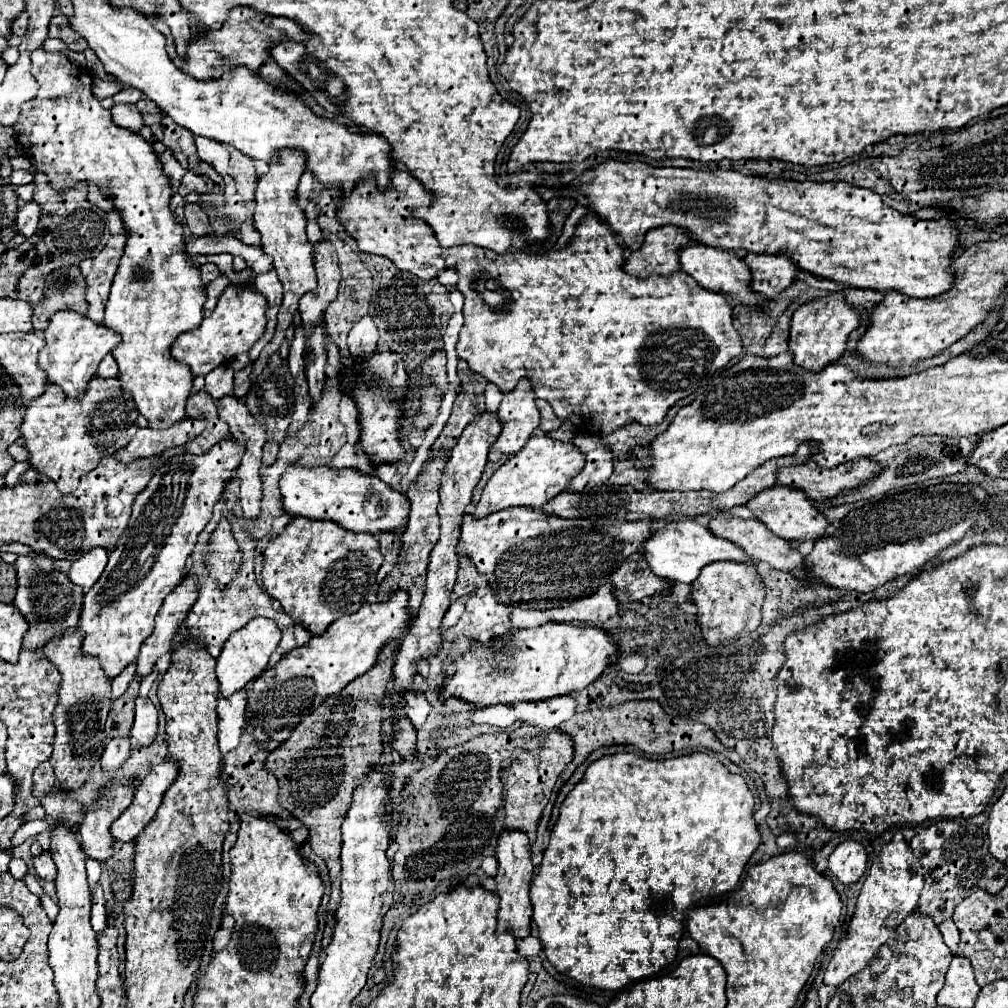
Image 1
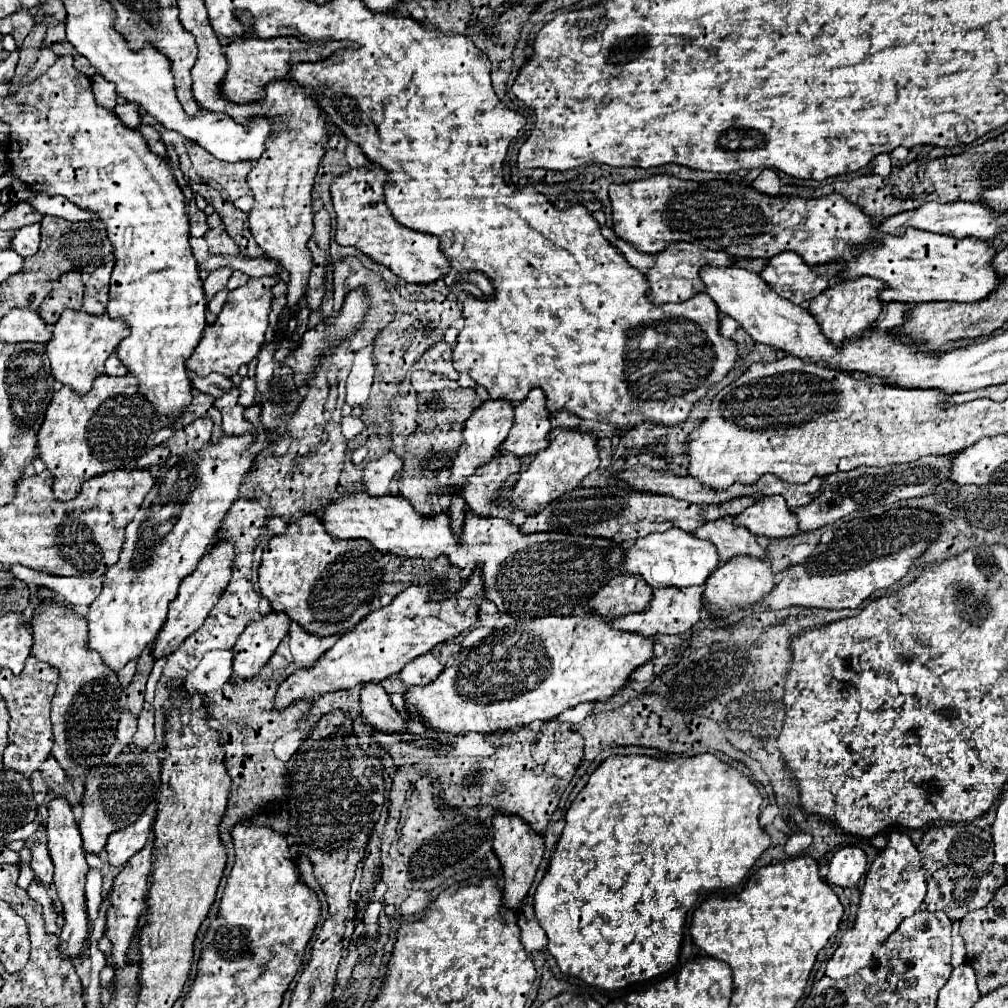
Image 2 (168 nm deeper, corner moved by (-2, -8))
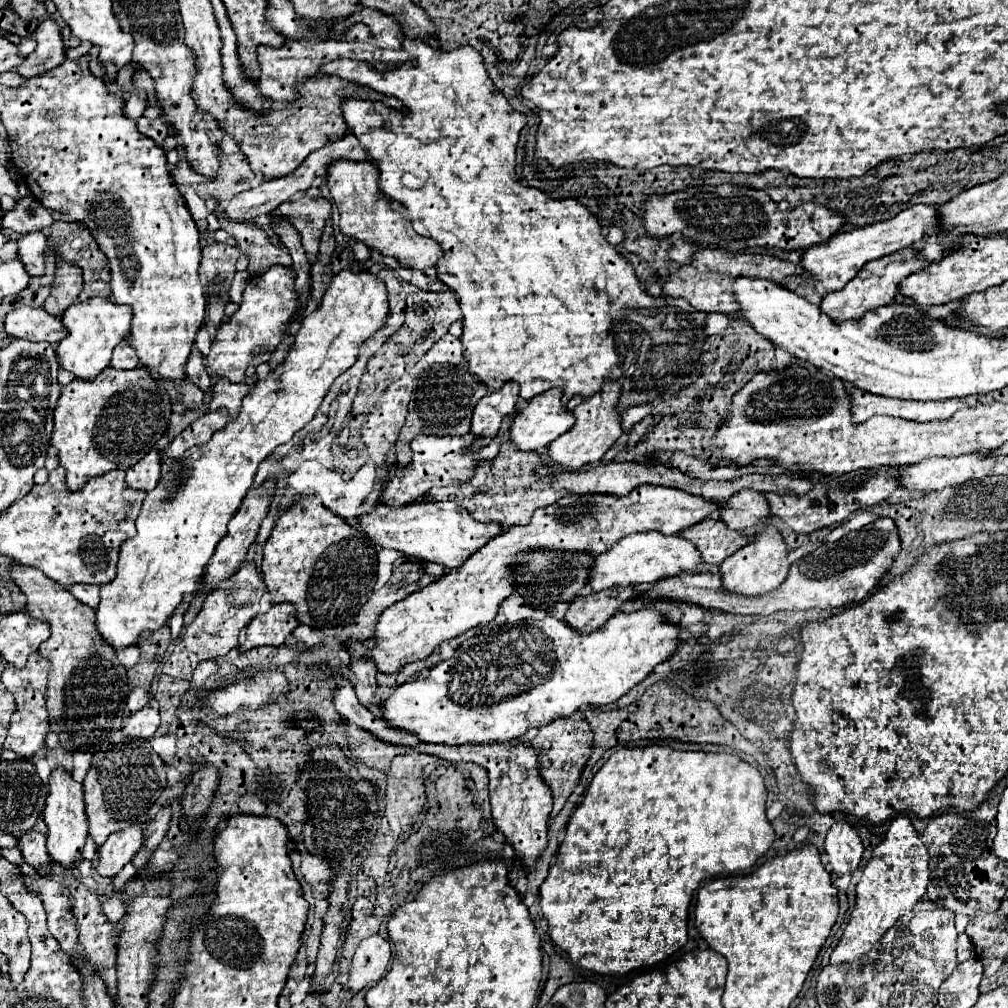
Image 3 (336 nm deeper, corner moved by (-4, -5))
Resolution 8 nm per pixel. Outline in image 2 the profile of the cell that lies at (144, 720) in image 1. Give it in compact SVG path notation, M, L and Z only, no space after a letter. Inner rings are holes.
M143 704L143 710L139 714L139 728L133 736L133 742L141 748L149 748L155 740L155 732L153 732L153 706L151 704Z

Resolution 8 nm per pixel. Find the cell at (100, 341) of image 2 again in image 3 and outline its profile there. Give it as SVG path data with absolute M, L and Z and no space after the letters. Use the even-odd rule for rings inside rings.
M93 297L85 303L73 303L61 315L61 321L69 333L57 349L59 365L63 365L63 369L71 371L79 379L95 379L105 367L109 367L113 347L127 337L131 329L131 309L117 305L111 299Z

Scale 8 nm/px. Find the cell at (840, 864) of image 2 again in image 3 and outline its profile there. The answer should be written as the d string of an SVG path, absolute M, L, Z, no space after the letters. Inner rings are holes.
M837 821L825 837L825 853L829 857L831 869L837 877L853 873L859 867L863 845L857 831L847 821Z

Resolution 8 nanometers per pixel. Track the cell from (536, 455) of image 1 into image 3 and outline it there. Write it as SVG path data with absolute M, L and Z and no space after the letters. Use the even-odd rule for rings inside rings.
M605 381L605 385L601 387L599 393L595 393L593 397L585 399L579 407L575 407L575 425L573 429L569 429L565 435L557 437L551 443L549 449L549 459L559 465L561 469L581 469L587 463L595 463L599 461L607 449L619 439L619 435L623 433L621 429L621 413L617 413L617 401L621 395L621 385L617 385L615 381Z

